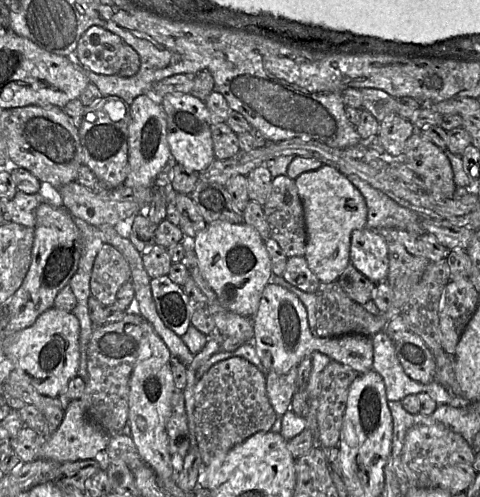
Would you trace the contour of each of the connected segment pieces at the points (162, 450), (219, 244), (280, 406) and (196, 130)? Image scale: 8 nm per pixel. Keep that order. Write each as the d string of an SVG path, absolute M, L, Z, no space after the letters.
M147 320L143 321L143 330L148 338L151 356L143 361L137 361L130 376L128 425L141 457L163 481L172 478L173 474L167 433L171 398L176 389L171 371L172 355L163 339Z
M214 221L197 233L195 254L202 275L220 303L239 315L253 317L272 276L271 259L258 231L246 223Z
M298 367L292 368L286 374L277 374L269 370L266 377L268 399L279 417L290 409L291 401L297 391Z
M171 93L158 100L166 114L167 141L178 164L197 172L206 170L215 160L210 114L204 101L183 93Z

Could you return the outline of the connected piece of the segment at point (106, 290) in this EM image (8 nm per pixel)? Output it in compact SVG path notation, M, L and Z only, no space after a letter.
M111 244L99 251L90 280L91 295L103 306L115 303L120 287L131 280L131 268L125 256Z

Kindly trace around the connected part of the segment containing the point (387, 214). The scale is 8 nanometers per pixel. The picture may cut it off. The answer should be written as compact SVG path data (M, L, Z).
M348 175L350 182L361 192L367 205L367 227L370 229L395 228L411 235L426 233L420 215L399 205L382 191L372 187L358 175Z

